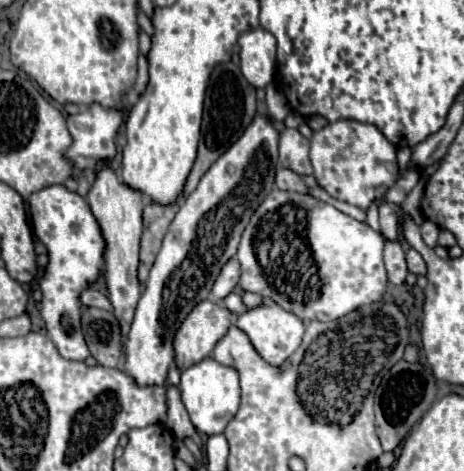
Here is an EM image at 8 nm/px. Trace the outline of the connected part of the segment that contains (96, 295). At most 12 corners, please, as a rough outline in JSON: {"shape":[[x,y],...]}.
{"shape":[[84,290],[80,300],[84,306],[112,310],[110,300],[102,292]]}

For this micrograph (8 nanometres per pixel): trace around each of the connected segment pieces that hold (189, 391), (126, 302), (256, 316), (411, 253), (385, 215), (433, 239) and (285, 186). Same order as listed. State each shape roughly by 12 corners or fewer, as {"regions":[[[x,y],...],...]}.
{"regions":[[[212,356],[182,370],[194,428],[222,434],[240,404],[238,372]],[[106,162],[86,198],[106,240],[104,274],[126,336],[140,282],[142,192]],[[274,302],[236,316],[266,362],[280,366],[306,324]],[[410,248],[406,252],[408,272],[426,274],[424,258]],[[392,204],[380,206],[380,226],[384,238],[396,240],[400,216]],[[424,220],[420,230],[430,248],[438,244],[438,226]],[[292,170],[276,172],[276,186],[288,192],[310,194],[304,180]]]}

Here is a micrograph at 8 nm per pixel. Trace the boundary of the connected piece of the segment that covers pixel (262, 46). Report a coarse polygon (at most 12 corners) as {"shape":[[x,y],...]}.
{"shape":[[242,32],[240,68],[254,88],[274,78],[276,38]]}

